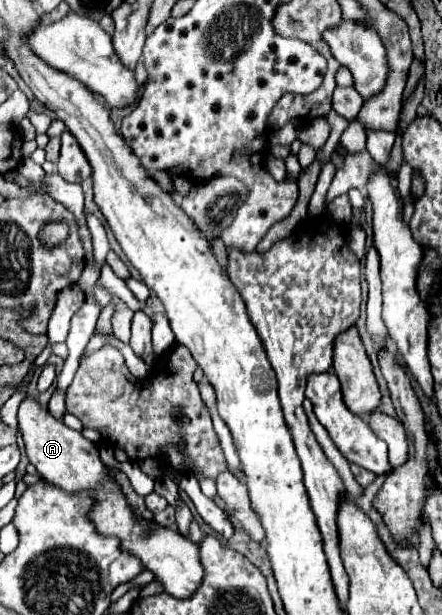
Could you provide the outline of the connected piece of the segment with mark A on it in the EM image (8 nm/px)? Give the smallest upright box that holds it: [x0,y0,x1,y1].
[18,399,204,599]

